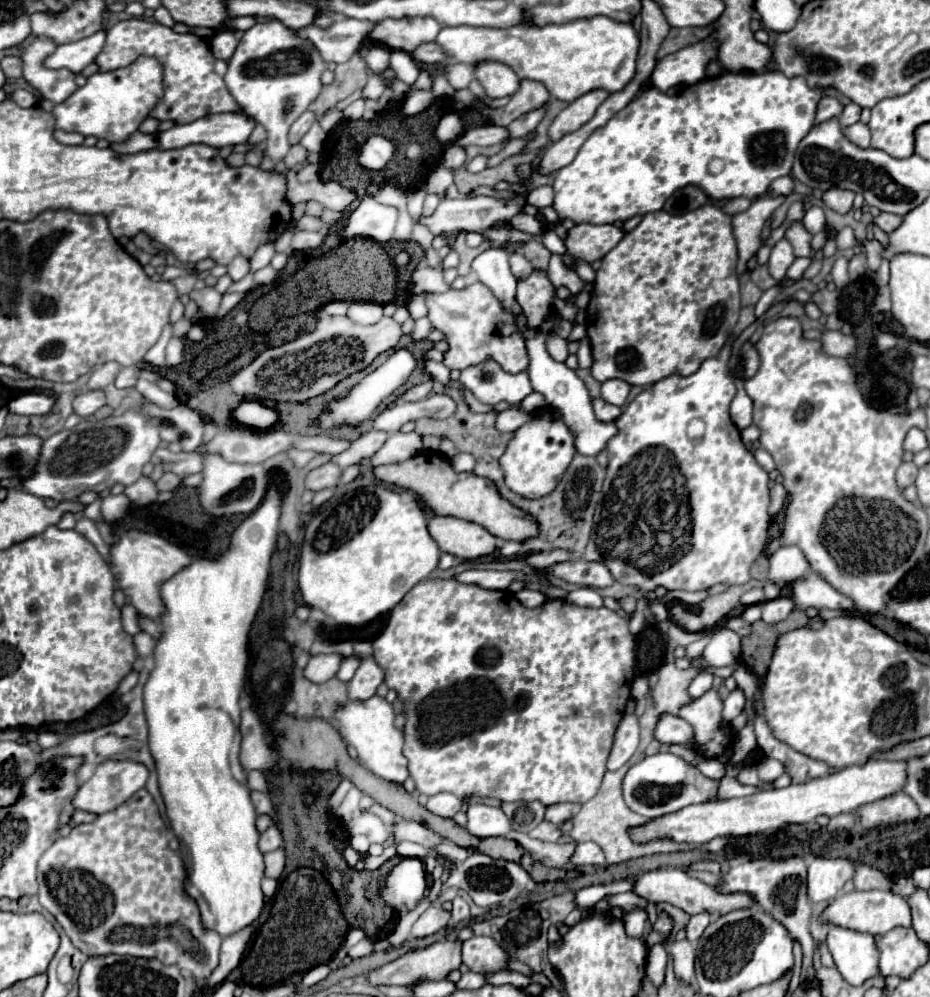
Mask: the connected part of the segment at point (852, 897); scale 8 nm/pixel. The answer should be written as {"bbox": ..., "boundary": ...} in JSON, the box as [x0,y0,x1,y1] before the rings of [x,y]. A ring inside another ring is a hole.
{"bbox":[823,890,911,936],"boundary":[[[853,890],[849,894],[841,894],[831,902],[823,918],[831,924],[839,924],[843,928],[851,928],[859,932],[869,932],[873,936],[881,936],[883,932],[889,932],[895,926],[911,926],[909,904],[903,900],[903,896],[891,890],[869,890],[869,892]]]}

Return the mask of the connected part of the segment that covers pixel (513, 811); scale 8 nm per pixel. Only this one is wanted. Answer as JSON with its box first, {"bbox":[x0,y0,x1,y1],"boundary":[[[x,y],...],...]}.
{"bbox":[503,802,545,832],"boundary":[[[503,802],[503,812],[511,820],[513,830],[531,832],[539,822],[543,822],[545,806],[539,802]]]}

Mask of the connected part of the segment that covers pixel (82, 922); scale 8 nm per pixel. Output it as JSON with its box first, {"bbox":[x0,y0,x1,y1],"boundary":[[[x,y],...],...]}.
{"bbox":[39,788,221,980],"boundary":[[[141,788],[113,812],[95,822],[79,824],[67,838],[59,838],[39,860],[39,902],[61,924],[75,948],[87,956],[125,954],[135,958],[157,958],[187,970],[195,980],[205,980],[219,964],[221,936],[201,924],[197,902],[185,892],[185,866],[169,848],[167,828],[151,794]]]}

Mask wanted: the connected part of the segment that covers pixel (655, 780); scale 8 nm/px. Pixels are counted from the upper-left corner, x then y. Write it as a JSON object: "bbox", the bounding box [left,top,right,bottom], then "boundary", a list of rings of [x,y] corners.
{"bbox":[623,752,719,818],"boundary":[[[659,752],[659,754],[647,756],[639,764],[631,766],[631,770],[625,774],[625,780],[623,780],[625,804],[633,812],[649,818],[673,814],[689,804],[719,800],[717,792],[719,792],[719,780],[711,780],[703,776],[697,766],[691,766],[681,756],[675,756],[671,752]]]}

